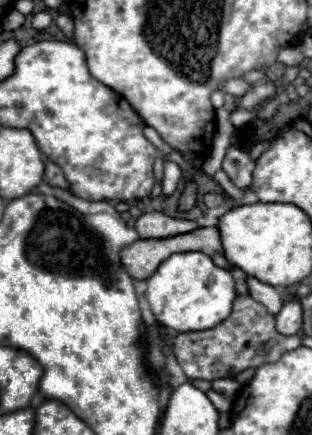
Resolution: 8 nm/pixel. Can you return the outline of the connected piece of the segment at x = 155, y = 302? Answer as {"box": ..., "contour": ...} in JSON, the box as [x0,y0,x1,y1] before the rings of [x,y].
{"box":[146,252,236,334],"contour":[[[202,252],[172,254],[158,266],[158,270],[146,282],[146,300],[150,302],[152,314],[162,326],[176,334],[214,328],[230,316],[232,302],[236,298],[232,274],[216,266]]]}

